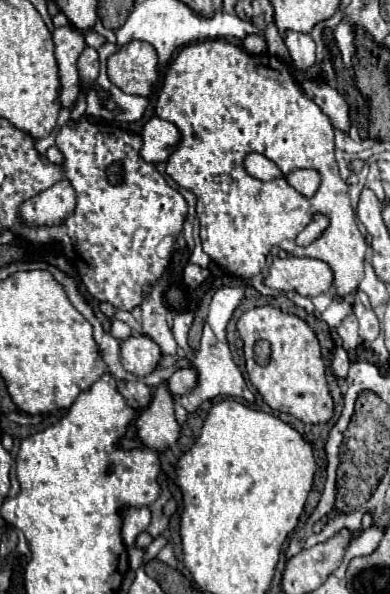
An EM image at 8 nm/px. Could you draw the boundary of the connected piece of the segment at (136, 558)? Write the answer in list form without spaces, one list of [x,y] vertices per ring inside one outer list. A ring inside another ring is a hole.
[[[133,545],[133,547],[129,547],[127,549],[127,553],[130,569],[135,571],[142,563],[144,550],[139,549],[139,547],[135,547],[135,545]]]

